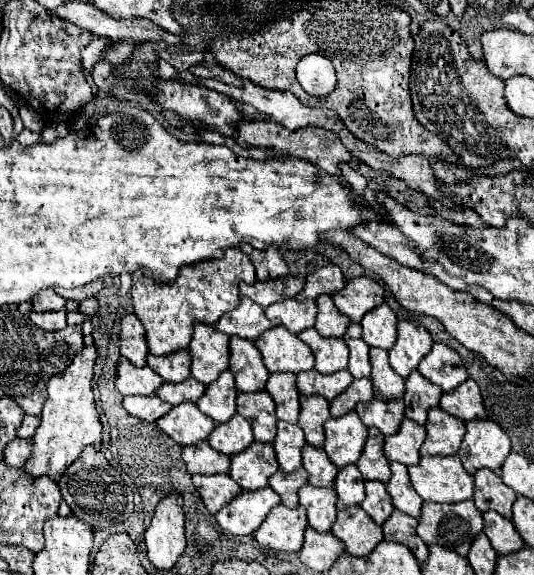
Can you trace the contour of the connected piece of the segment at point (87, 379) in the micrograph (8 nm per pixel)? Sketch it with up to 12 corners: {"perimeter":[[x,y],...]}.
{"perimeter":[[95,345],[47,381],[29,475],[59,481],[101,445]]}

